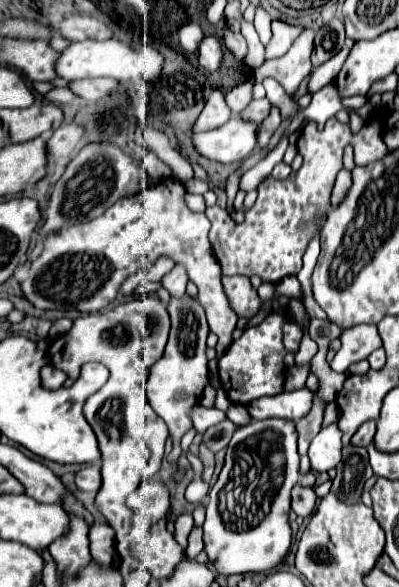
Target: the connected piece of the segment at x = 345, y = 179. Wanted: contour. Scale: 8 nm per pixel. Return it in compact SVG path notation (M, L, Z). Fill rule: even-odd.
M342 169L336 177L336 185L334 185L334 191L332 191L332 207L340 205L340 201L344 199L344 193L352 187L352 175L350 171Z

